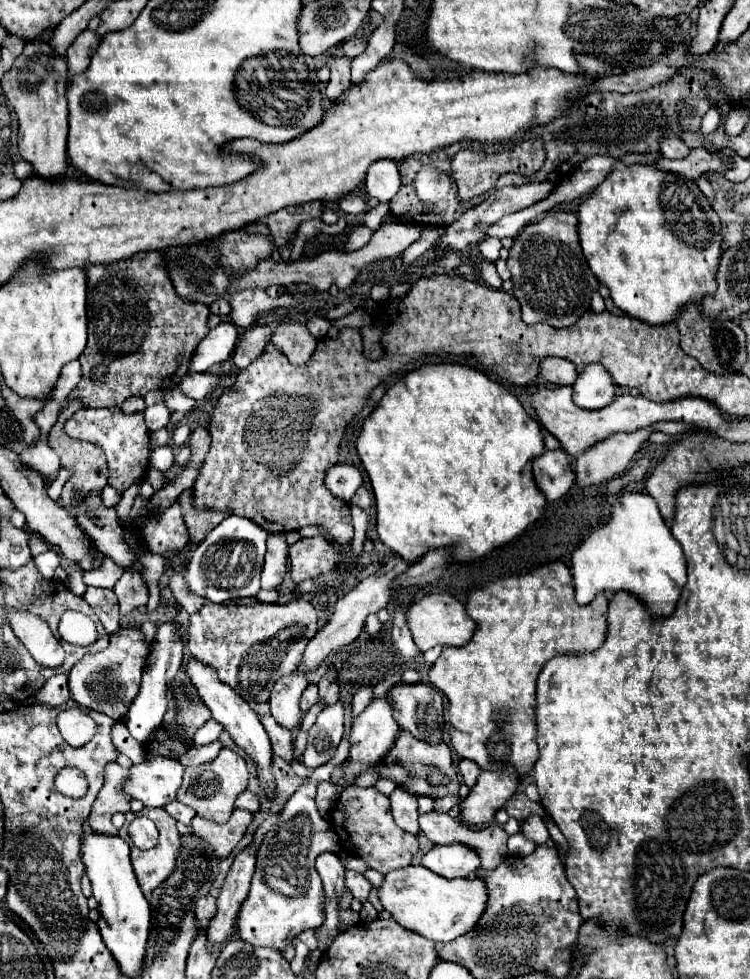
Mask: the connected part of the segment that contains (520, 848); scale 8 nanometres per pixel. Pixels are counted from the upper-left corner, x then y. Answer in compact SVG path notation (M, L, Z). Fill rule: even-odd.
M515 834L515 836L509 836L509 854L515 854L515 856L527 856L527 854L533 854L533 850L537 848L535 842L529 842L523 834Z

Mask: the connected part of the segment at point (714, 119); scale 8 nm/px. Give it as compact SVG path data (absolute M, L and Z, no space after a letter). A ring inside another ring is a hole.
M712 107L703 117L700 130L703 134L713 132L720 124L720 115L718 111Z

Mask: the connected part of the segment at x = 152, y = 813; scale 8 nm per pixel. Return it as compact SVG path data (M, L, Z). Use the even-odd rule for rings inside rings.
M143 808L139 814L147 816L155 822L155 826L159 830L157 844L151 850L139 850L129 840L127 826L123 826L119 830L119 836L131 846L131 862L133 862L137 882L139 882L143 894L149 894L171 874L171 870L175 866L179 832L175 828L175 820L163 808Z

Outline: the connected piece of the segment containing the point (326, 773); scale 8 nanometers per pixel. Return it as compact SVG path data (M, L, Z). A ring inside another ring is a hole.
M345 734L335 756L325 766L315 768L303 782L303 786L289 798L285 812L279 816L279 822L265 834L257 850L257 866L251 878L251 890L243 900L235 922L239 938L249 942L251 946L267 946L285 952L285 948L303 930L315 928L323 922L323 890L319 874L315 870L315 856L323 852L339 852L341 844L337 842L335 846L337 834L333 834L329 822L321 818L315 806L315 794L321 782L331 780L333 768L347 758L347 750L349 738Z

